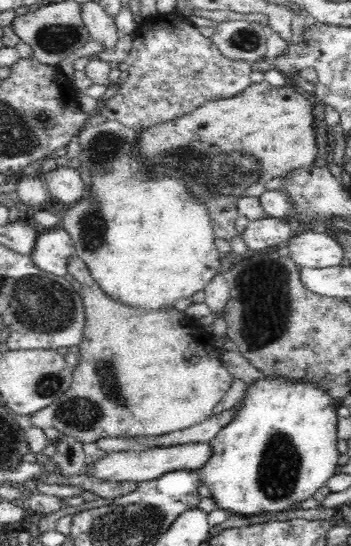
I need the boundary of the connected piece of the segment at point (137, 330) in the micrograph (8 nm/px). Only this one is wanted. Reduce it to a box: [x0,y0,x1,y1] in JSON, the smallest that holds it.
[30,256,235,444]

